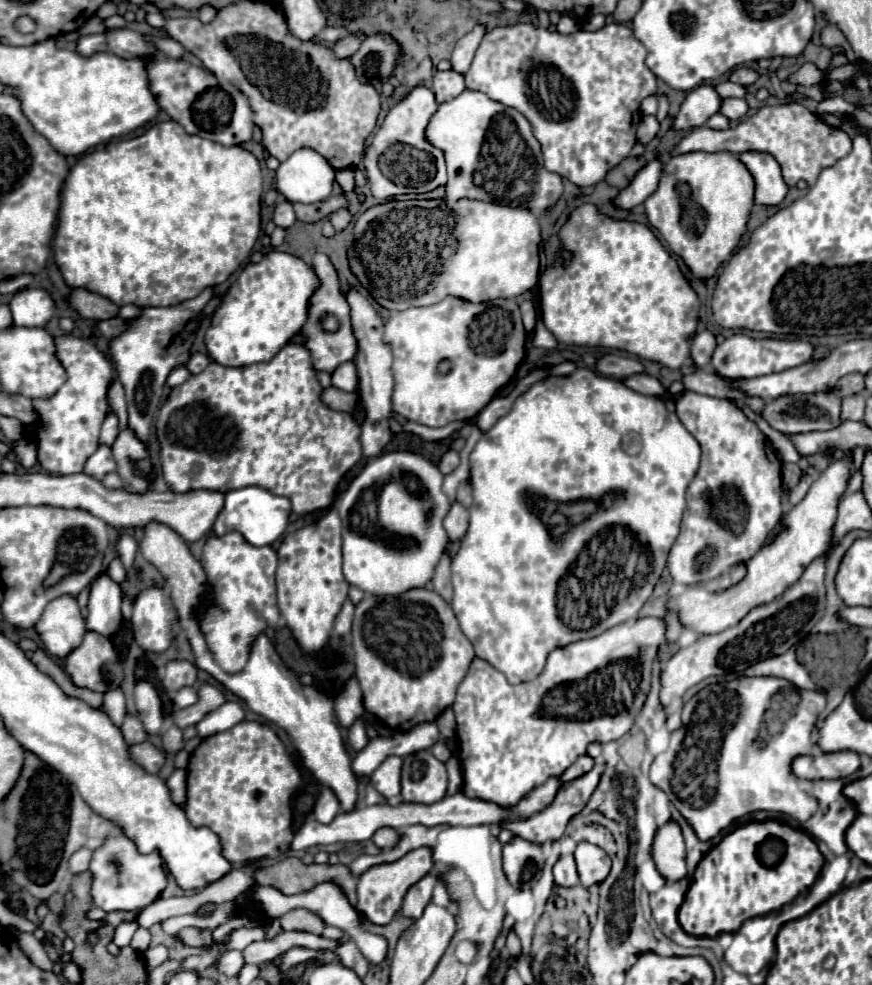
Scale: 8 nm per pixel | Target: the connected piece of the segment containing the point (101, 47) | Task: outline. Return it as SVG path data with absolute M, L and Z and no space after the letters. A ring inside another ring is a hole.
M100 33L100 35L84 35L78 39L78 45L76 45L76 51L84 57L90 57L94 53L100 53L100 51L106 51L106 37Z

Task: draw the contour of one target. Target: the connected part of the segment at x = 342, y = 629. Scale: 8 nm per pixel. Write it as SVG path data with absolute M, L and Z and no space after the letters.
M350 599L344 601L338 617L336 617L336 623L334 623L334 633L338 637L348 637L350 635L350 627L352 627L352 619L354 619L354 605Z

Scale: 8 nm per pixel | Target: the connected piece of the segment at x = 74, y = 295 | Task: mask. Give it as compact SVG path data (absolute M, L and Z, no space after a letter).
M72 289L70 291L70 297L68 297L70 305L86 319L110 319L110 317L116 317L118 313L118 307L104 299L102 295L96 295L92 291L84 291L84 289Z

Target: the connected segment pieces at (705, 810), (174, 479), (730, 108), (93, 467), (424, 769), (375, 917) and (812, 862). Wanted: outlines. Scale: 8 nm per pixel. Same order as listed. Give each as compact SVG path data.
M738 677L724 685L726 691L734 691L738 695L740 713L738 713L736 723L724 735L724 743L722 743L722 751L720 751L720 759L718 759L718 771L716 771L718 773L716 795L710 803L706 803L706 807L694 809L694 807L688 807L688 803L680 803L680 799L676 799L676 793L672 793L672 789L668 785L670 783L668 777L672 777L670 775L672 757L658 755L654 759L654 763L650 767L650 781L654 785L656 783L662 785L660 789L670 797L674 807L688 819L688 823L698 833L700 841L708 841L708 839L716 837L732 821L736 821L752 811L760 811L760 809L790 815L800 823L816 813L816 809L818 809L816 799L800 789L800 785L796 783L798 779L790 771L790 765L792 765L794 757L798 757L798 755L817 756L822 754L819 747L814 745L812 729L816 725L816 717L818 717L820 709L824 709L824 697L814 691L798 691L800 701L796 705L796 711L782 723L782 729L780 729L780 733L774 735L774 741L768 743L766 747L754 745L754 739L764 721L764 713L770 705L772 695L788 685L790 685L788 681L778 679L778 677Z
M286 345L268 363L248 367L224 367L212 361L202 373L190 375L182 385L174 387L160 409L156 437L160 443L162 477L168 489L174 493L192 489L226 493L258 485L274 495L288 497L294 513L330 507L338 481L362 457L362 447L360 427L352 415L326 407L320 393L322 385L310 365L310 353L302 345Z
M724 99L720 113L724 113L730 121L738 121L748 113L748 103L744 99Z
M100 445L96 453L90 455L90 459L86 461L84 473L92 475L94 479L102 479L106 473L112 473L112 471L116 471L116 461L112 457L112 451L108 445Z
M418 751L404 757L402 765L402 799L406 803L436 803L446 795L446 767L430 751Z
M418 847L414 851L408 851L408 855L400 857L396 863L380 863L376 867L370 867L358 877L358 883L356 883L358 911L362 911L370 923L376 923L376 925L390 923L396 911L400 909L406 891L414 883L418 883L430 871L430 867L432 867L432 849L428 847Z
M772 819L738 825L696 867L678 921L686 933L696 937L734 933L746 919L774 913L798 897L800 891L806 891L816 881L822 865L824 857L816 841L802 829L772 823Z

